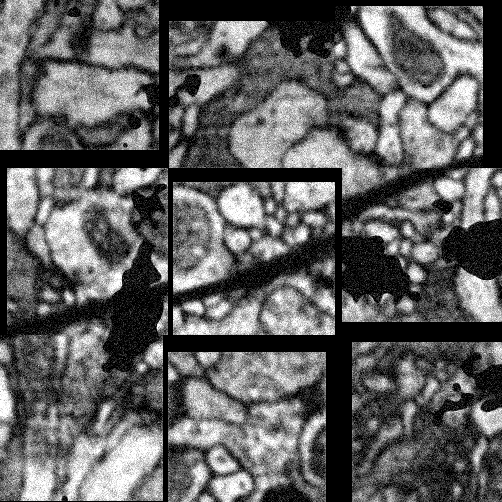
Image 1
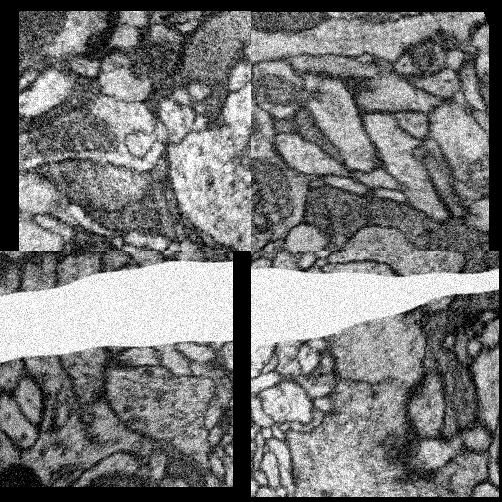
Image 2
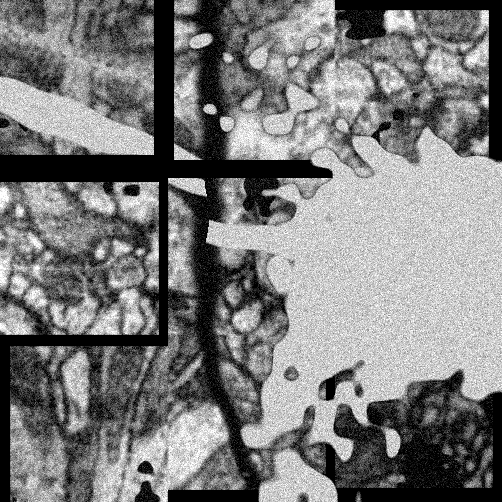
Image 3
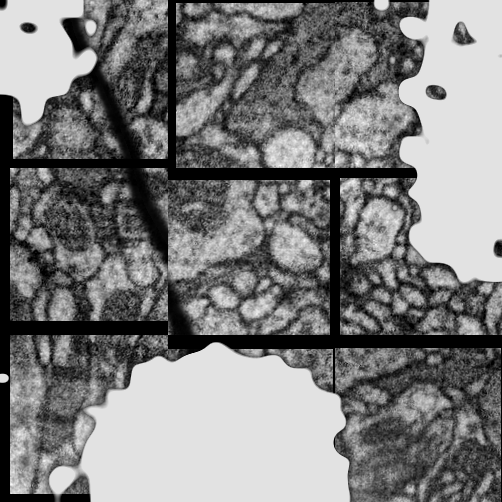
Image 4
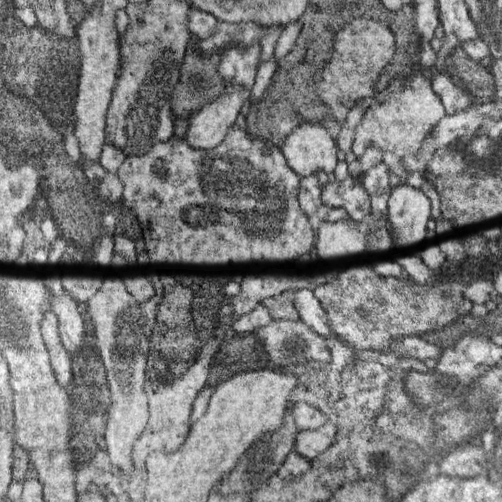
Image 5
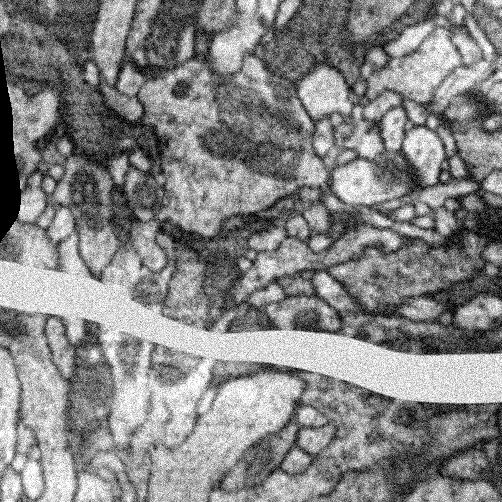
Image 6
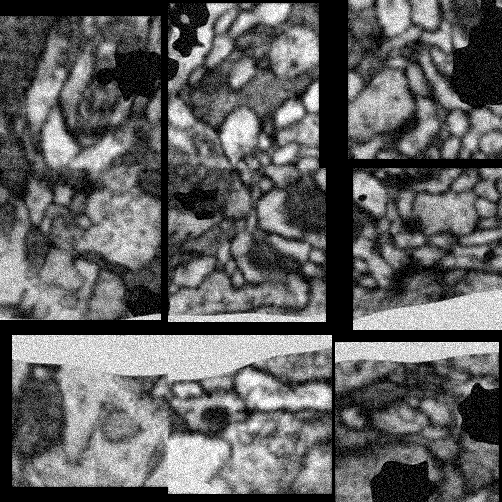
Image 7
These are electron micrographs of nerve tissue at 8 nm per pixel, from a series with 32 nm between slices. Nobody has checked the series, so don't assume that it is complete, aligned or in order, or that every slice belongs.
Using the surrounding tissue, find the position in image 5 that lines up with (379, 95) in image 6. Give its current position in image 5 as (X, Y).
(365, 147)

